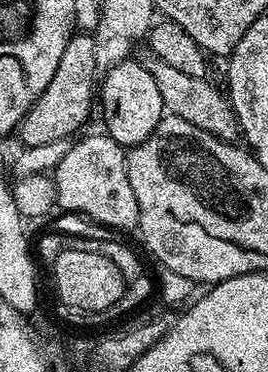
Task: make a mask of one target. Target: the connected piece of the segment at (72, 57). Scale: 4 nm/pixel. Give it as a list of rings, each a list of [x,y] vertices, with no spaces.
[[[74,34],[64,46],[64,55],[60,57],[60,66],[56,66],[56,74],[52,74],[52,82],[38,96],[25,119],[16,130],[25,147],[44,146],[57,140],[70,140],[86,124],[90,111],[96,108],[96,78],[99,75],[96,66],[95,37],[90,34]]]

